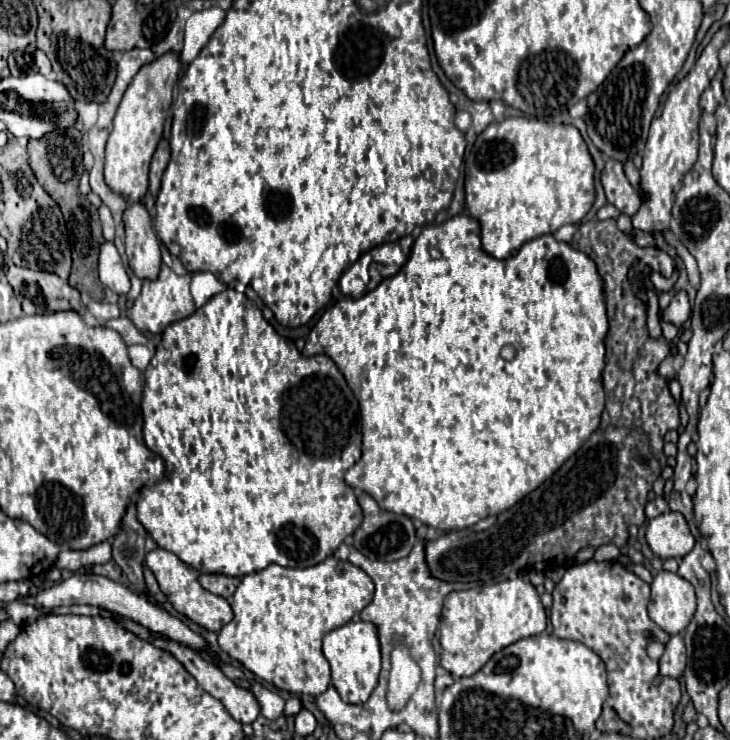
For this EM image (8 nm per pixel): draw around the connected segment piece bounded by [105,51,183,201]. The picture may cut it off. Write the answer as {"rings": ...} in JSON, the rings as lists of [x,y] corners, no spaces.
{"rings":[[[173,51],[161,55],[159,59],[143,65],[135,79],[129,83],[123,101],[113,119],[113,131],[105,147],[105,183],[115,191],[125,195],[127,201],[141,201],[147,193],[147,173],[151,157],[163,133],[165,117],[169,115],[173,87],[183,69],[181,57]]]}

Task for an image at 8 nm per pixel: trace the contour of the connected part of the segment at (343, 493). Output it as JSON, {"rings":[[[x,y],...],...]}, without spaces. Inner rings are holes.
{"rings":[[[225,289],[213,295],[201,309],[193,315],[171,323],[163,329],[161,343],[157,346],[155,357],[143,373],[143,392],[141,411],[143,413],[143,435],[147,447],[161,455],[165,461],[165,483],[143,487],[137,501],[137,519],[143,523],[147,533],[157,541],[159,547],[175,553],[181,561],[201,573],[221,573],[229,577],[243,577],[265,569],[271,563],[283,567],[311,567],[327,559],[337,551],[347,535],[363,521],[361,507],[353,489],[345,483],[345,457],[359,459],[361,433],[357,437],[357,425],[361,425],[357,399],[353,397],[349,385],[345,383],[341,371],[327,355],[303,357],[295,344],[280,336],[261,315],[261,311],[239,291]]]}

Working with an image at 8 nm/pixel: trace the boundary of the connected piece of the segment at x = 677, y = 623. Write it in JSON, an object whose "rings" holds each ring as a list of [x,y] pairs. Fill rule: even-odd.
{"rings":[[[659,571],[651,583],[651,601],[649,601],[649,617],[669,635],[677,635],[687,629],[687,623],[695,615],[695,589],[689,581],[679,577],[677,573]]]}

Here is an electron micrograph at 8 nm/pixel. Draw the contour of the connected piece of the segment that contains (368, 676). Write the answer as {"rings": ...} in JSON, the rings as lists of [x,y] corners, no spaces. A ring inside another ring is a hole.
{"rings":[[[349,621],[323,637],[323,653],[331,665],[331,683],[345,703],[365,703],[377,685],[381,671],[381,651],[373,623]]]}

